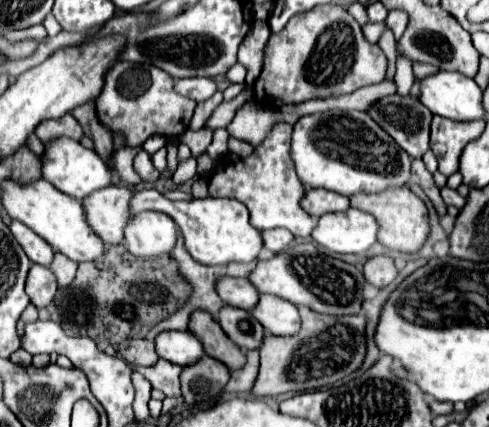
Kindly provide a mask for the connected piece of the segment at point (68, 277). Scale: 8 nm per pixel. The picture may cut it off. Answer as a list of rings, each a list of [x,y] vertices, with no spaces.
[[[56,254],[56,260],[52,262],[52,272],[56,276],[56,282],[58,282],[58,288],[68,288],[74,280],[74,274],[76,274],[76,268],[78,264],[68,260],[64,254]]]

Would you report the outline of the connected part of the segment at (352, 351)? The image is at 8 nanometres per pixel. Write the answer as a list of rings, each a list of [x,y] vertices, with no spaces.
[[[298,308],[302,316],[302,328],[300,334],[294,338],[278,338],[268,334],[264,338],[264,344],[260,346],[260,372],[258,380],[252,388],[252,394],[262,396],[276,396],[284,392],[306,392],[306,390],[320,390],[326,386],[332,386],[336,380],[342,380],[350,376],[354,370],[358,370],[366,358],[366,316],[320,316],[318,312],[312,312],[308,308]]]

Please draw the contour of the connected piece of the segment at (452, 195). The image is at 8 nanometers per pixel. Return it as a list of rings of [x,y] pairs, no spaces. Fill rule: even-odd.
[[[444,186],[440,192],[442,192],[442,198],[444,198],[444,204],[446,204],[446,206],[462,208],[462,206],[466,204],[466,198],[462,198],[456,190],[452,190],[452,188],[448,188],[448,186]]]

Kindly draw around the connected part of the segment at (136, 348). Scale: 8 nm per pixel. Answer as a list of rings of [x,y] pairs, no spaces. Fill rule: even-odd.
[[[124,340],[118,352],[132,366],[152,366],[158,362],[156,346],[150,340]]]

